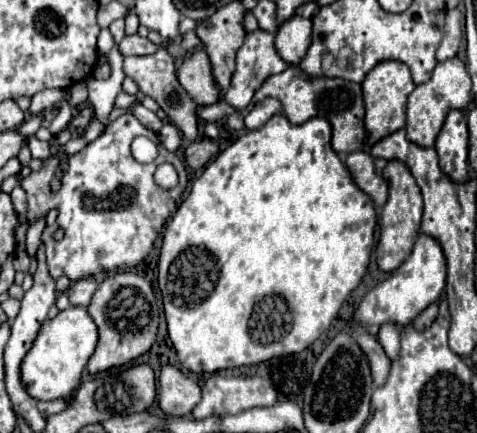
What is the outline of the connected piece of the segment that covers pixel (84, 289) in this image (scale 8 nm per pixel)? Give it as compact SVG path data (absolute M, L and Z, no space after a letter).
M82 278L82 280L76 280L72 282L72 286L68 288L68 296L70 296L70 304L72 306L88 306L94 292L98 288L98 282L94 278Z

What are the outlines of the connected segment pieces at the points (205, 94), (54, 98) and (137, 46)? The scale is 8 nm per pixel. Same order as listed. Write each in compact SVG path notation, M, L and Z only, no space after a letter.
M196 48L190 56L186 56L182 66L178 68L178 82L198 104L216 102L216 86L212 86L212 68L202 48Z
M42 90L42 92L34 94L34 96L30 98L30 108L28 108L30 114L36 116L36 114L52 108L52 106L62 98L62 92L64 92L64 90Z
M138 34L124 36L122 42L118 44L122 56L132 56L132 54L154 54L158 50L156 44L152 44L148 38L142 38Z

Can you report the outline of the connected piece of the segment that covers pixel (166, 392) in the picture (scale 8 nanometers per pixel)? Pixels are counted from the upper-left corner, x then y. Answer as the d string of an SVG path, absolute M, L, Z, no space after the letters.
M164 366L160 372L158 404L168 416L188 416L192 406L200 402L200 386L182 374L176 366Z

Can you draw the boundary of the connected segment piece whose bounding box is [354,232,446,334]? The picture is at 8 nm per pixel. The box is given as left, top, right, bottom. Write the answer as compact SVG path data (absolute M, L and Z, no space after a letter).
M420 232L414 244L414 254L410 254L408 260L390 274L390 278L374 286L364 296L358 310L354 312L354 318L358 318L370 334L376 334L378 326L384 322L396 322L398 326L406 326L416 318L416 314L420 314L420 310L440 300L444 284L446 284L446 258L442 246L438 244L436 238Z

